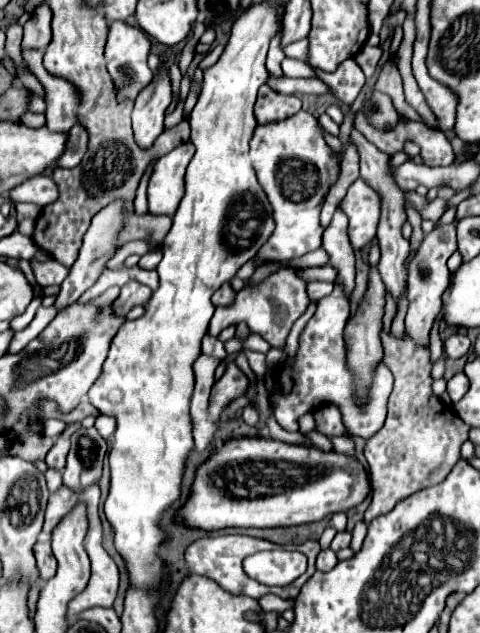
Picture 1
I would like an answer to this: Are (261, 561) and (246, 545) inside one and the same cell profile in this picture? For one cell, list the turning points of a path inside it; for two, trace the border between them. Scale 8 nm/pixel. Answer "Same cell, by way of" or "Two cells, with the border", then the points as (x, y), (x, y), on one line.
Two cells, with the border (283, 547), (281, 549), (256, 552), (248, 556), (243, 561), (244, 570), (250, 578), (257, 580), (260, 584), (271, 587), (287, 586), (297, 578)

